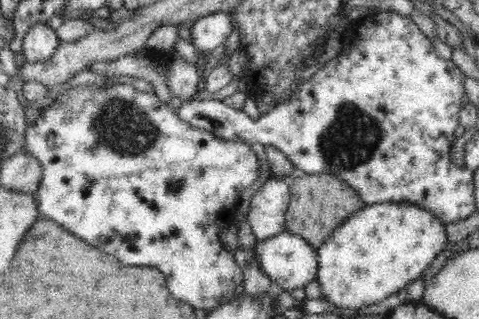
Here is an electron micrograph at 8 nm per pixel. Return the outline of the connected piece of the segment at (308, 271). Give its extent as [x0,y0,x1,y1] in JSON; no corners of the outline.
[254,230,318,291]

